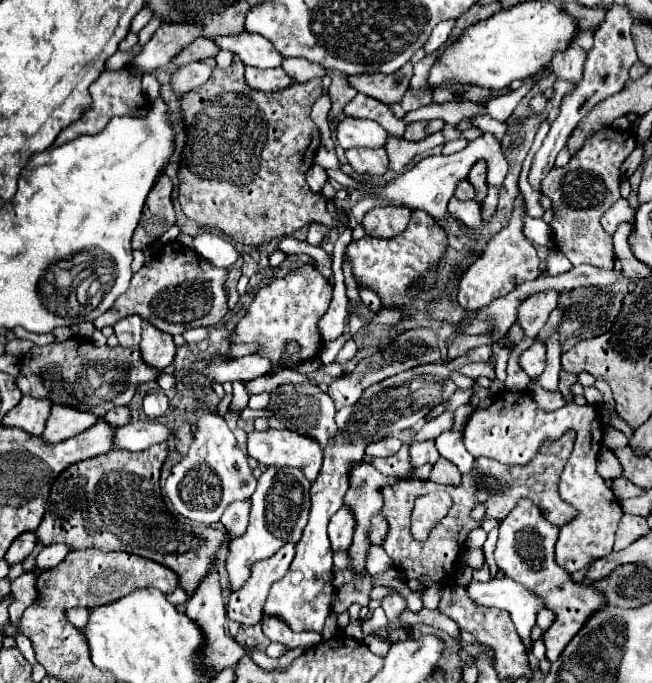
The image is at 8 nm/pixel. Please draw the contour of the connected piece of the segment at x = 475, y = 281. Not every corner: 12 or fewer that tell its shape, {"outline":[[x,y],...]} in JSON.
{"outline":[[525,198],[509,224],[463,274],[459,306],[469,312],[539,276],[523,232]]}

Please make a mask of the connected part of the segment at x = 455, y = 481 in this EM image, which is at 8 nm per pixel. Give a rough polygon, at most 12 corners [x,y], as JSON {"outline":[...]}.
{"outline":[[439,458],[431,480],[441,484],[461,484],[461,472],[455,464]]}

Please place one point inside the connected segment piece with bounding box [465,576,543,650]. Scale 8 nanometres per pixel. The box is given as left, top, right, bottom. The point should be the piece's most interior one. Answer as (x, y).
(503, 593)

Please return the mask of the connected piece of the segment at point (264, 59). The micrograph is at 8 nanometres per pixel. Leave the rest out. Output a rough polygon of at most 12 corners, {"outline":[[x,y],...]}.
{"outline":[[241,32],[213,40],[245,66],[279,68],[283,54],[265,36]]}

